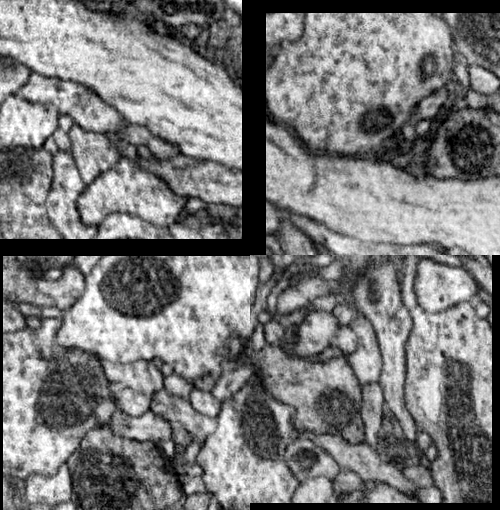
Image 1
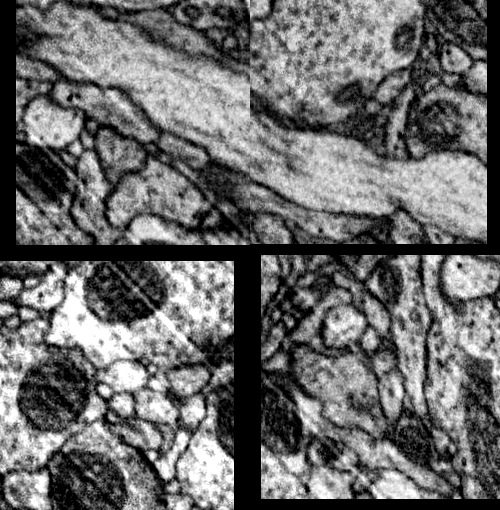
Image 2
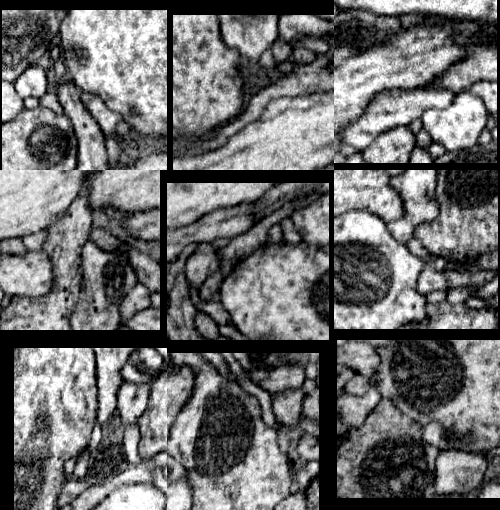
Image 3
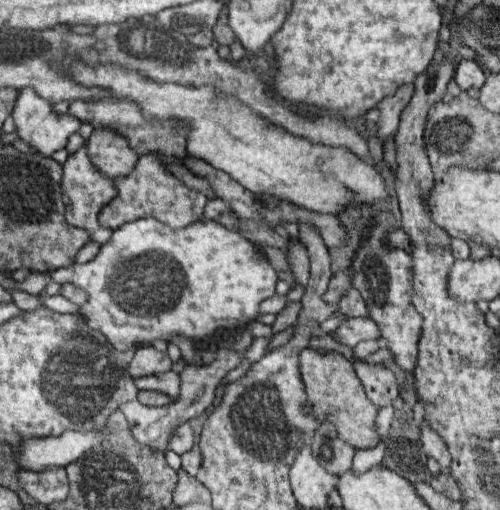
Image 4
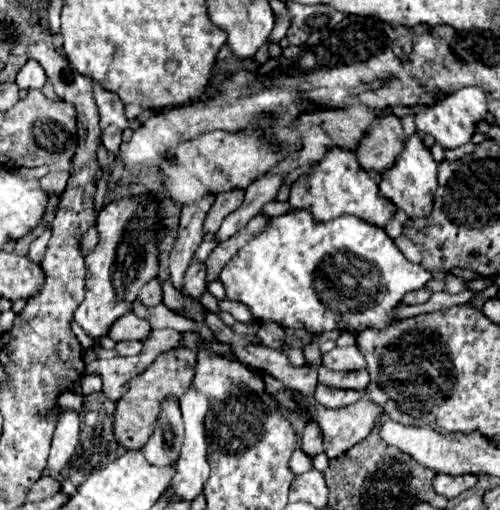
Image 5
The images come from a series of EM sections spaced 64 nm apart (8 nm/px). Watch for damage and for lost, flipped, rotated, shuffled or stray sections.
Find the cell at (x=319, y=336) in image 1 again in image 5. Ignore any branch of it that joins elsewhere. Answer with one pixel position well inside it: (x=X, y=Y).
(x=130, y=328)

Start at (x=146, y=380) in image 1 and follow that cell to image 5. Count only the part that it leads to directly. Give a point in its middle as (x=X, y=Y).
(x=349, y=359)

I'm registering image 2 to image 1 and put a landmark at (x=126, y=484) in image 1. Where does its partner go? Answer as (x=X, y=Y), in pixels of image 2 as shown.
(x=107, y=488)

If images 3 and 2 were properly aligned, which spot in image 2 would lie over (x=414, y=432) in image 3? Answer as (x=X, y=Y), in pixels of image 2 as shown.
(x=72, y=449)

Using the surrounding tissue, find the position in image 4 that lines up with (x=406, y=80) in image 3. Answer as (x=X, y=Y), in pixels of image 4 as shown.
(x=90, y=88)

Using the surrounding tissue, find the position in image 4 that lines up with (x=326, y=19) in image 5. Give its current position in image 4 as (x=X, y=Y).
(x=174, y=19)

